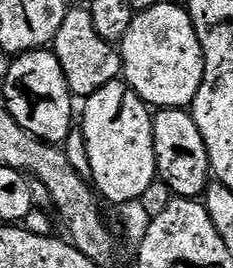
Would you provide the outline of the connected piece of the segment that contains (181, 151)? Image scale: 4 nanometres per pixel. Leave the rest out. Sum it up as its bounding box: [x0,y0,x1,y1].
[153,109,211,199]

